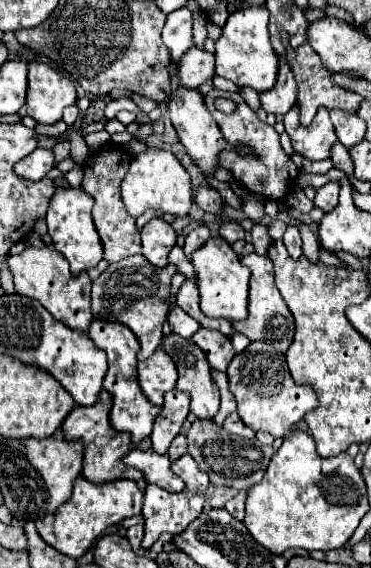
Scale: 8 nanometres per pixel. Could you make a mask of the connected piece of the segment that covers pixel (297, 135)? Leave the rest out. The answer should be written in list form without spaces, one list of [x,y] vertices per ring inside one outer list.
[[[293,105],[289,109],[289,113],[285,115],[283,123],[285,123],[285,131],[291,137],[293,149],[297,153],[307,157],[309,161],[321,161],[321,159],[329,157],[329,151],[331,151],[333,143],[337,141],[337,137],[335,137],[333,125],[329,121],[327,107],[319,107],[311,125],[305,127],[299,121],[299,107]]]

